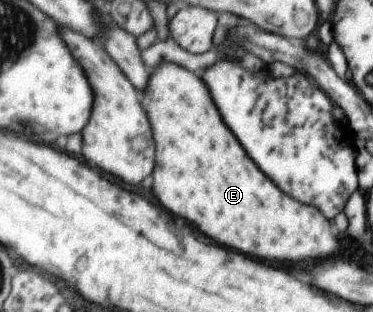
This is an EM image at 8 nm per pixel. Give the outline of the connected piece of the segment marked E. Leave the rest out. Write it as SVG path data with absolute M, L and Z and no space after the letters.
M161 61L150 69L152 77L145 93L149 117L153 117L153 137L157 137L157 173L153 173L153 193L167 211L193 223L201 233L219 245L261 257L265 261L323 261L333 257L341 243L331 231L331 223L311 205L303 205L285 195L261 169L247 157L235 135L223 123L213 105L208 85L199 73Z

